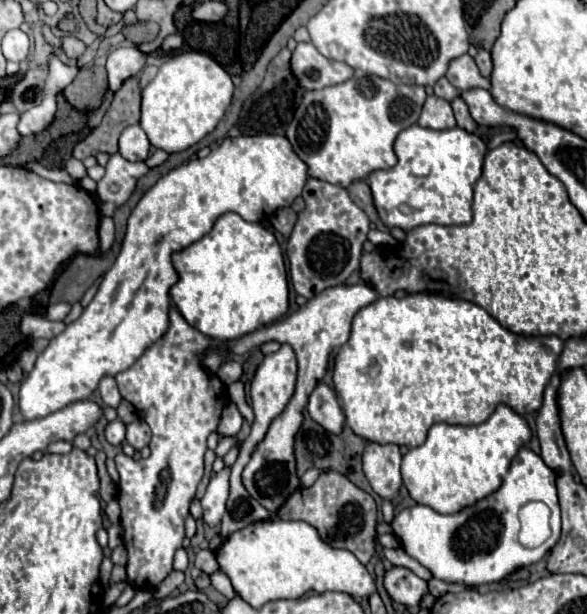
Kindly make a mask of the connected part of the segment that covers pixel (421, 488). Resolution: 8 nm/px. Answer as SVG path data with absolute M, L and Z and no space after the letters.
M501 404L491 418L479 426L435 424L425 444L403 456L401 478L417 504L431 506L439 514L455 514L465 506L489 496L501 486L505 472L519 448L531 440L531 428L513 408Z

